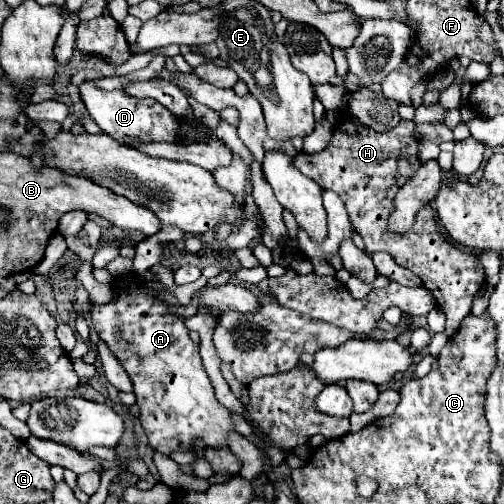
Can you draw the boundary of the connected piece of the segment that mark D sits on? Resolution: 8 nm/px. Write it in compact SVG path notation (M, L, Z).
M84 81L80 85L80 97L88 109L88 115L98 123L98 127L114 137L120 143L128 141L166 141L166 143L188 143L176 139L178 135L178 119L158 101L154 99L138 99L132 95L126 95L124 91L104 91L96 87L92 81Z

